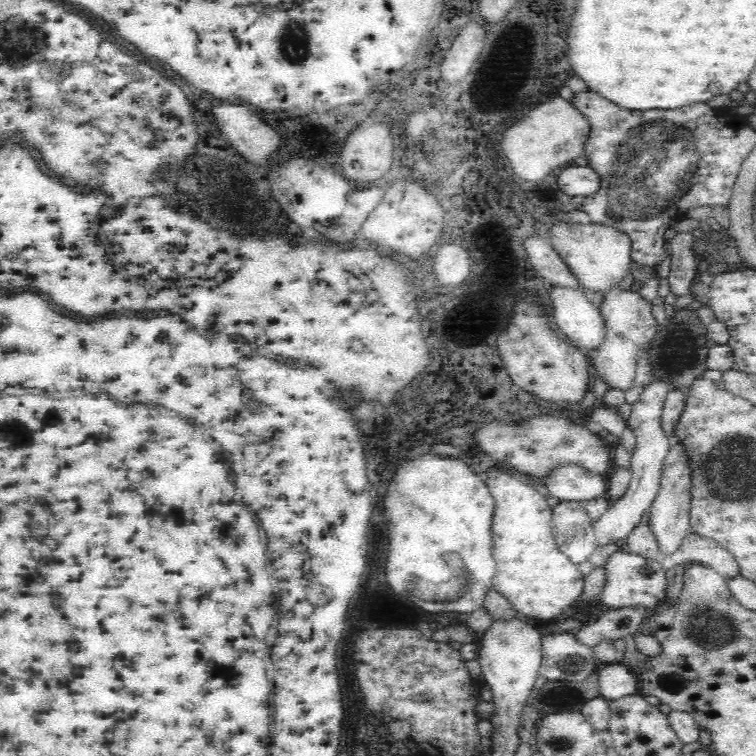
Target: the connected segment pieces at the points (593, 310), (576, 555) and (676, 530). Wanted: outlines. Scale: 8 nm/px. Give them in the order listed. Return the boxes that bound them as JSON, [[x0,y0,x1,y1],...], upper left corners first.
[[550,287,604,350],[551,501,596,563],[649,439,694,554]]

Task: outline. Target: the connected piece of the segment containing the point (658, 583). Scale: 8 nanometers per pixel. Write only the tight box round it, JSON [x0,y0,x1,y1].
[600,551,679,611]

